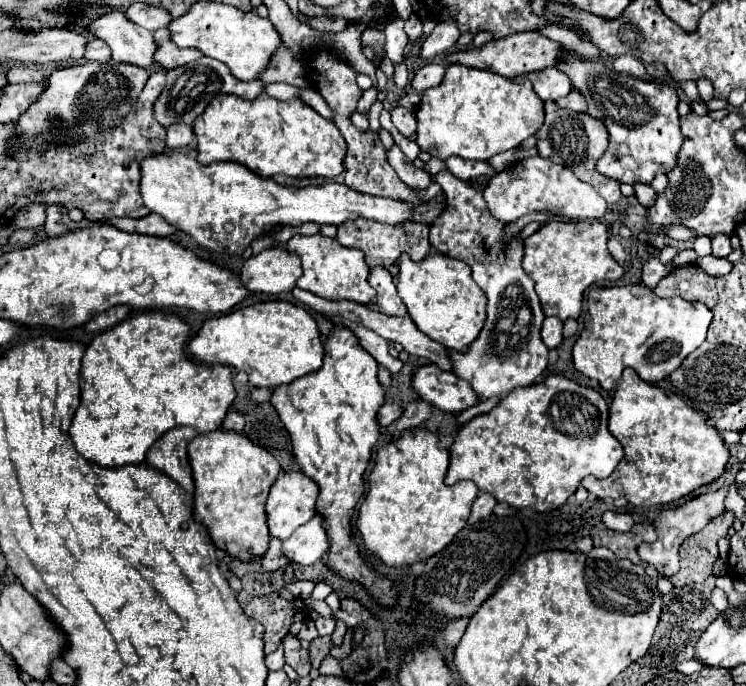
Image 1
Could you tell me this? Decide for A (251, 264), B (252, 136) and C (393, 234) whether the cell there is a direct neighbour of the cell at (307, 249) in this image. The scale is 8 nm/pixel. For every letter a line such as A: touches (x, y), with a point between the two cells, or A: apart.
A: touches (299, 261)
B: apart
C: touches (354, 248)

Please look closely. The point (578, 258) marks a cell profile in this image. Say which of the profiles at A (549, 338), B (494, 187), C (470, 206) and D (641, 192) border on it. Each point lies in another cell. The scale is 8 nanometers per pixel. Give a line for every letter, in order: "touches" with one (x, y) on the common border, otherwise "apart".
A: touches (555, 316)
B: touches (589, 219)
C: touches (532, 280)
D: apart

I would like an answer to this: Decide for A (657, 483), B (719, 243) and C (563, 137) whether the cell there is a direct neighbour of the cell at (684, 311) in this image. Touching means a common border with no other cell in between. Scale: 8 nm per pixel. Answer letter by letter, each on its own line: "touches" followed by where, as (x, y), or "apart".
A: touches (636, 374)
B: apart
C: apart

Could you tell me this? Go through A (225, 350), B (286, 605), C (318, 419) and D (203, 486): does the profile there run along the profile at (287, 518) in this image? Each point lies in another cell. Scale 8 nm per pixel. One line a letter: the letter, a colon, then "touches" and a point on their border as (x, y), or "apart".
A: apart
B: apart
C: touches (316, 484)
D: touches (265, 504)

